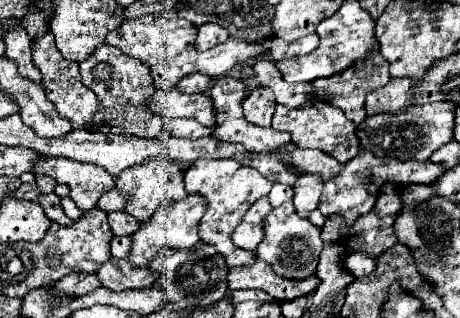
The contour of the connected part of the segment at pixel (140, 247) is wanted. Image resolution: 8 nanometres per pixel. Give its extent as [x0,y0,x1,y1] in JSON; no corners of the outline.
[128,193,204,267]

